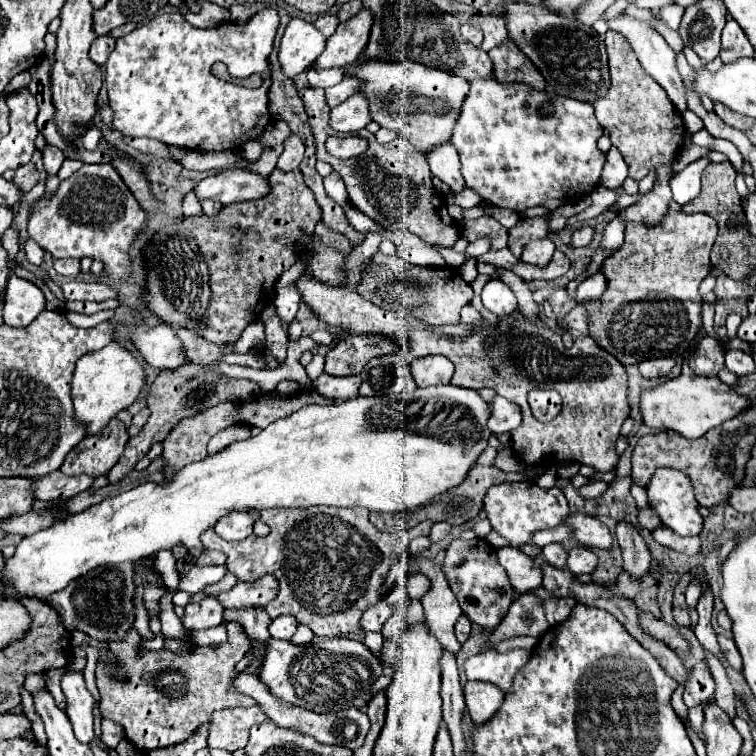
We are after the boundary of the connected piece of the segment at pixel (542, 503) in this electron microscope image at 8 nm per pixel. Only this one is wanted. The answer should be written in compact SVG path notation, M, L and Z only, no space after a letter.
M511 482L497 484L485 494L485 512L495 532L499 532L511 546L523 546L531 542L537 530L547 530L559 526L565 516L569 516L569 506L559 488L541 490L535 482Z

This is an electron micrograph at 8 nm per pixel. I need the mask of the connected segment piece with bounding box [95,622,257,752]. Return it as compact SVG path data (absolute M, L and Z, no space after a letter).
M237 622L227 624L227 636L229 636L227 642L223 642L219 646L203 646L203 648L195 646L193 650L183 652L183 654L173 654L173 652L167 652L167 650L137 654L141 636L135 630L129 630L125 642L111 642L109 644L111 652L119 658L121 670L127 674L127 680L121 682L121 680L105 674L101 658L99 658L99 664L97 664L95 674L97 674L97 688L101 692L101 714L103 714L103 718L119 722L125 728L125 736L137 746L137 750L147 752L147 750L167 748L167 746L175 746L179 742L185 742L203 722L207 722L211 718L211 714L215 710L235 708L235 706L255 706L257 702L251 696L233 692L233 676L237 674L235 664L249 650L249 638L247 638L243 626L237 624Z

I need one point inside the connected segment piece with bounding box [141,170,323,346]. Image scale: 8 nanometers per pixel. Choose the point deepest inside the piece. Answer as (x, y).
(247, 246)

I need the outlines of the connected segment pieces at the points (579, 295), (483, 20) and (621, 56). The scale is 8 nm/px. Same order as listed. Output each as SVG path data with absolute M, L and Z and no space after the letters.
M597 273L588 277L586 280L579 283L576 289L576 300L581 304L595 304L601 302L601 298L591 298L591 300L584 300L587 297L594 297L602 295L607 287L607 281L601 273Z
M481 14L473 20L473 24L477 28L481 28L481 32L485 34L485 40L481 44L481 48L485 52L489 52L491 48L495 48L497 44L503 44L505 40L509 40L509 32L507 32L507 24L503 16L489 16L489 14Z
M607 30L605 44L609 52L609 70L611 70L611 88L605 98L599 98L595 106L595 116L603 128L609 130L613 146L621 152L623 160L629 166L629 178L641 180L655 170L657 182L641 200L621 212L625 222L643 222L659 224L667 214L667 204L671 202L669 180L673 176L671 164L681 152L685 128L681 112L673 106L667 92L641 68L635 52L629 48L629 42L613 30Z

